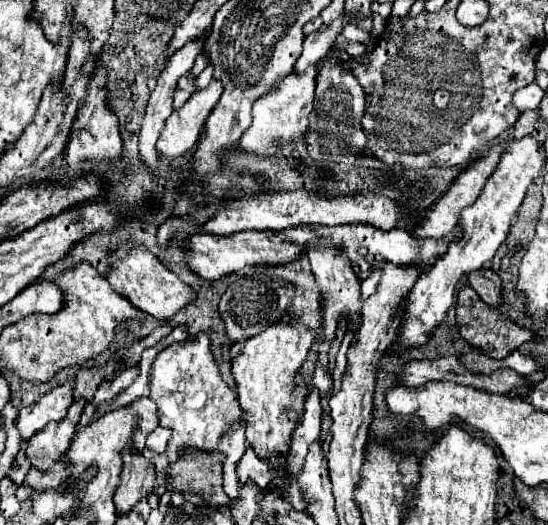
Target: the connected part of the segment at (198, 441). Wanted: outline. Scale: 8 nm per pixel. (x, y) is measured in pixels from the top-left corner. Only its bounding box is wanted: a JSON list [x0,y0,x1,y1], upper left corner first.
[151,329,245,501]

